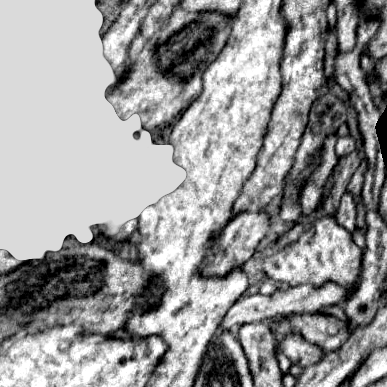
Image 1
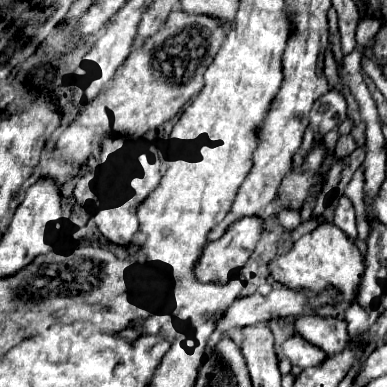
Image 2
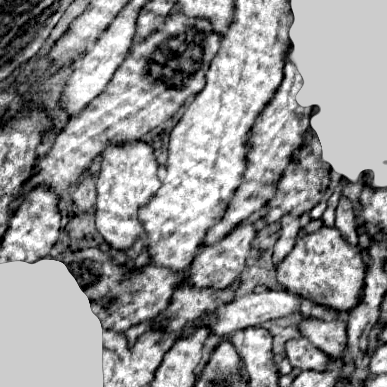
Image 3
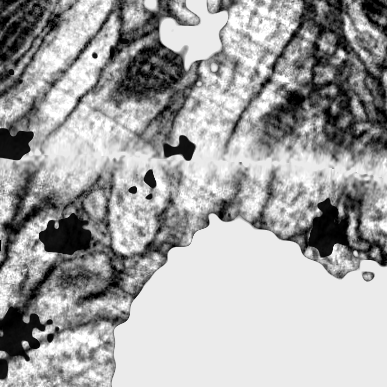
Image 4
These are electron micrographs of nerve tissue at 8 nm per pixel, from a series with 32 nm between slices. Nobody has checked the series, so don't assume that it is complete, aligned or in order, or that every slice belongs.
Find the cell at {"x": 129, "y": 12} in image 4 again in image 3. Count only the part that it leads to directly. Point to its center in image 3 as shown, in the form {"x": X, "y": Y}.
{"x": 154, "y": 17}

